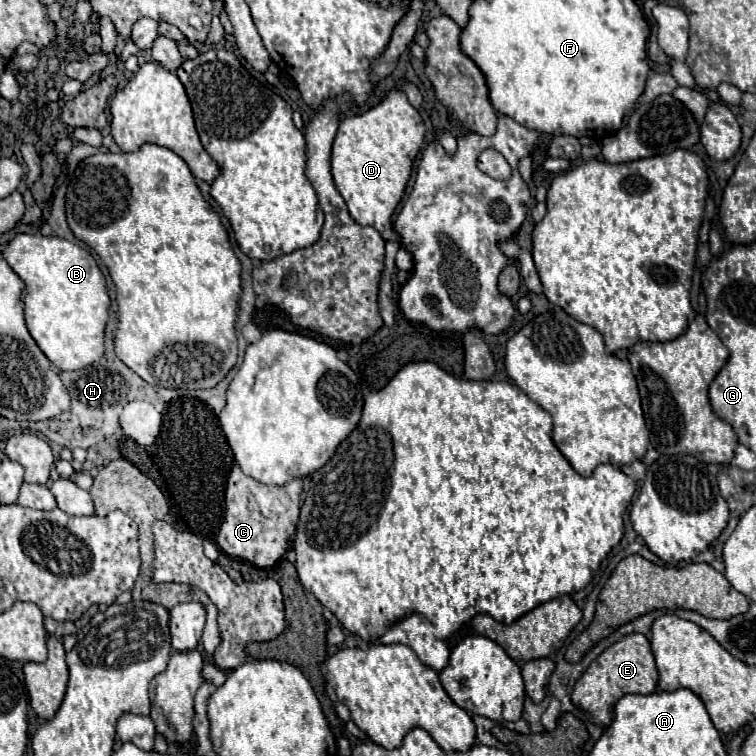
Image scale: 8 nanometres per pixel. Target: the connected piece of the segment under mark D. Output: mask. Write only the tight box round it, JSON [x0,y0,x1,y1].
[331,90,425,240]

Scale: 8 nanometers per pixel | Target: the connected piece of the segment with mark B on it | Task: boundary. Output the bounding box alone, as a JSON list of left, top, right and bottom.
[3,234,109,370]

